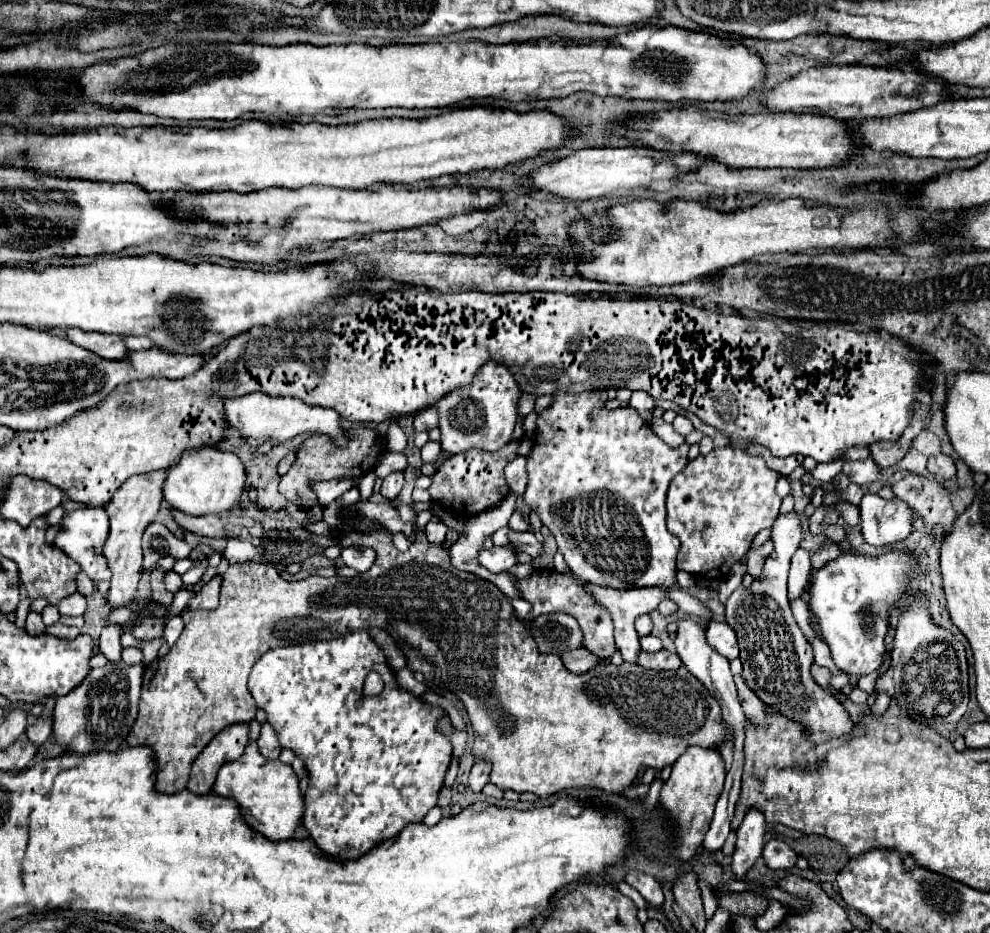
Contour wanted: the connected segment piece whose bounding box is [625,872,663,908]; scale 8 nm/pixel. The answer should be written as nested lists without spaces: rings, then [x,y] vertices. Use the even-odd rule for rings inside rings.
[[[629,872],[625,882],[629,886],[633,886],[647,900],[649,906],[657,908],[657,906],[663,904],[663,888],[653,876],[647,876],[647,874],[641,874],[641,872]]]

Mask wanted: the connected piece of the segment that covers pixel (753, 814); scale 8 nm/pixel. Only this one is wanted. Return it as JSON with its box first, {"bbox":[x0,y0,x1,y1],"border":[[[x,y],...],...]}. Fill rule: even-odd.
{"bbox":[733,808,767,878],"border":[[[751,808],[747,810],[739,830],[737,830],[737,846],[733,852],[733,874],[737,878],[743,878],[747,870],[755,864],[755,860],[761,856],[763,844],[767,834],[767,822],[761,810]]]}

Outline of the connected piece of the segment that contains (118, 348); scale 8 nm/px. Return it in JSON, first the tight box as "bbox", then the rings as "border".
{"bbox":[65,328,127,358],"border":[[[69,328],[65,330],[65,338],[77,346],[99,354],[101,358],[121,358],[121,354],[127,354],[123,338],[111,334],[89,334],[77,328]]]}

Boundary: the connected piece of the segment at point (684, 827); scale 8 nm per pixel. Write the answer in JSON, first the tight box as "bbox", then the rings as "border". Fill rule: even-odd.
{"bbox":[661,746,725,860],"border":[[[689,746],[689,750],[685,750],[685,754],[673,764],[671,776],[661,790],[661,804],[669,812],[669,816],[679,824],[679,840],[677,840],[679,858],[689,860],[703,844],[703,838],[713,818],[717,798],[723,790],[723,782],[725,782],[725,762],[717,748]]]}

